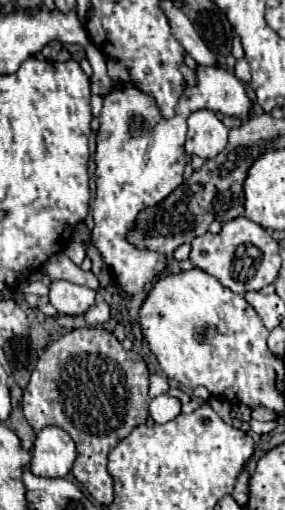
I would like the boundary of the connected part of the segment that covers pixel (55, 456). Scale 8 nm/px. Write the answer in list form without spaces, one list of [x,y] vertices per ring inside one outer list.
[[[46,426],[40,432],[36,432],[32,458],[30,458],[32,474],[46,476],[46,478],[62,478],[72,470],[72,462],[74,460],[76,460],[76,446],[74,446],[74,442],[72,442],[68,432],[64,432],[58,426]]]

